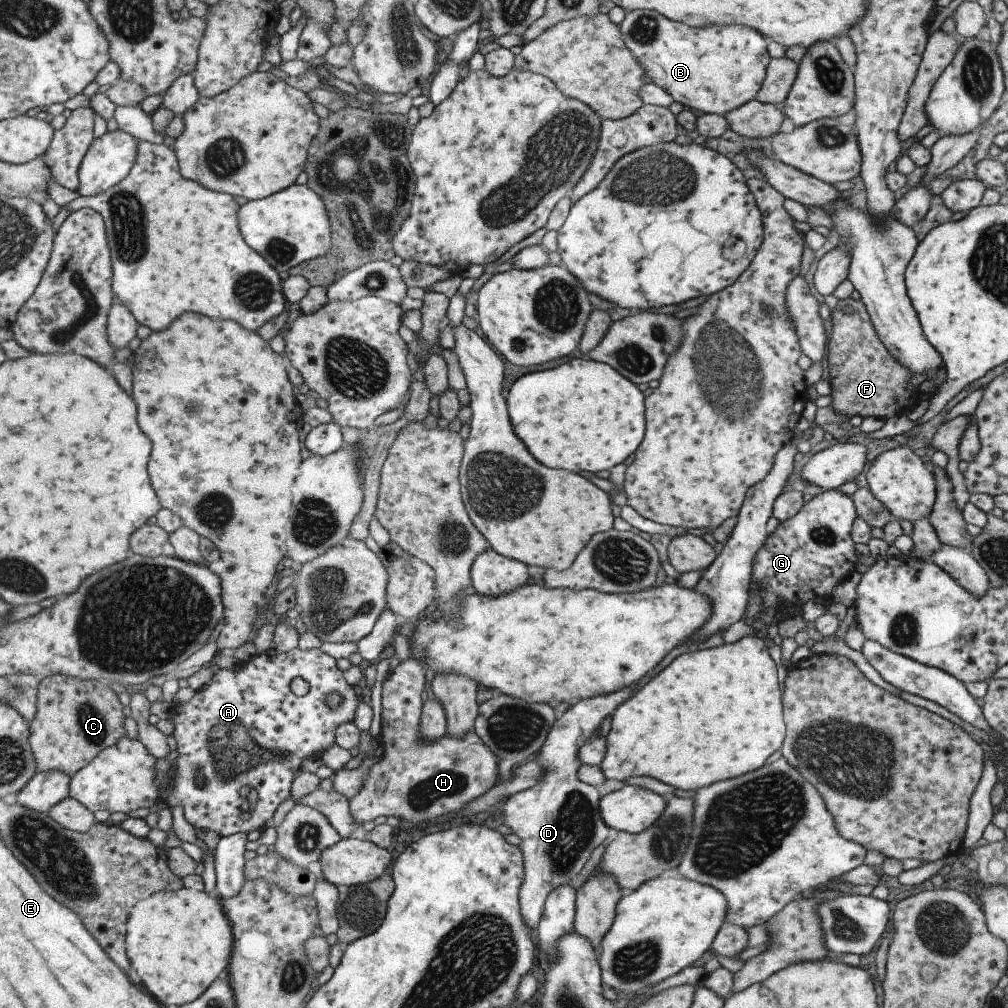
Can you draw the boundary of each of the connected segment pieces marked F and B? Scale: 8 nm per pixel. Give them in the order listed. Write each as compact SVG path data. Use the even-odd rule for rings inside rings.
M851 298L839 300L834 311L831 312L831 335L827 344L827 362L829 369L830 396L832 402L829 406L838 413L851 416L861 416L867 418L880 418L886 420L891 416L907 414L908 410L921 401L917 388L912 389L907 384L908 379L913 376L910 370L904 369L881 344L869 315L861 301L854 301Z
M635 10L624 16L619 30L625 46L649 80L667 91L673 101L691 110L724 115L756 98L770 58L764 36L755 30L743 26L691 28L651 10Z

